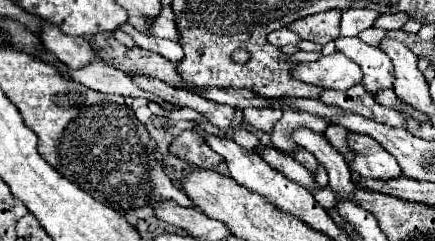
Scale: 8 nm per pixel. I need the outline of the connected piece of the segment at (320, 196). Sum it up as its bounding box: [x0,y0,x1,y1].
[314,187,334,211]

